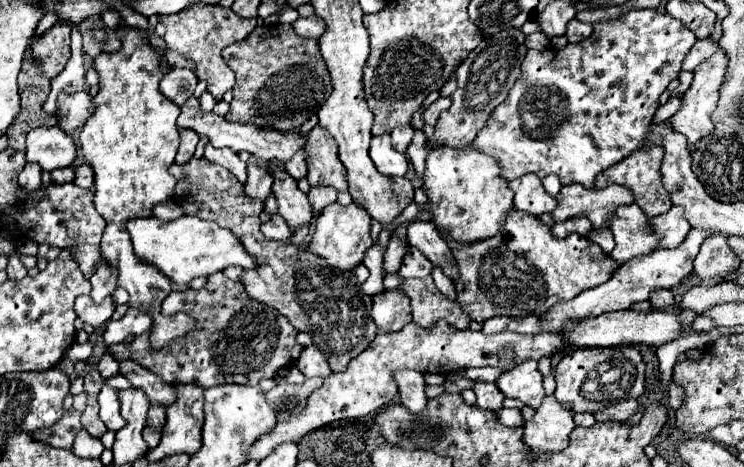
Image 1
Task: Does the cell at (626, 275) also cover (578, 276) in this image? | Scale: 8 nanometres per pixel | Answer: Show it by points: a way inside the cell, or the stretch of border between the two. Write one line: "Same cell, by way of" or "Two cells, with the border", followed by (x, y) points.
Two cells, with the border (545, 312), (553, 304), (572, 300), (581, 292), (604, 284), (613, 277), (613, 274), (619, 269), (620, 265)

